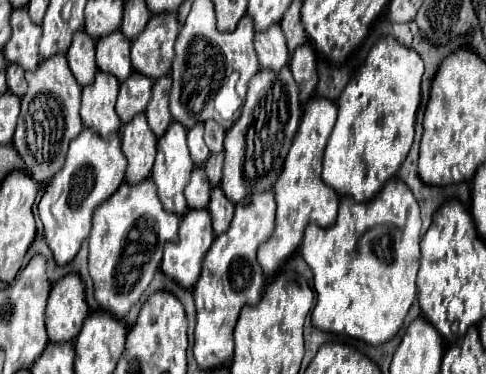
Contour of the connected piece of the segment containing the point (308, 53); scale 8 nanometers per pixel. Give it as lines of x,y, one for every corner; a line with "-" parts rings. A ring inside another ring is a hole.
301,45
289,61
289,69
299,85
299,99
305,103
317,85
317,59
311,45

